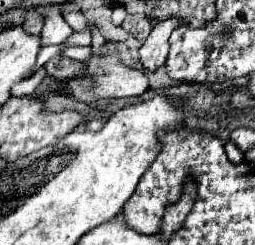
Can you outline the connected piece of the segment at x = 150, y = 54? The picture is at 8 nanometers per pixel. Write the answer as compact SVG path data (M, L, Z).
M168 17L154 25L152 33L148 35L146 43L140 47L140 61L144 69L158 71L160 67L166 67L168 59L168 37L174 29L184 27L186 23L180 17Z

